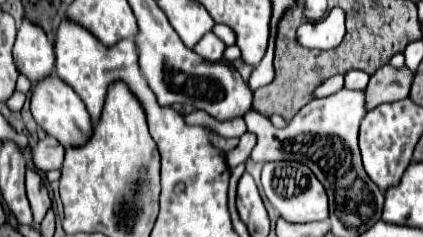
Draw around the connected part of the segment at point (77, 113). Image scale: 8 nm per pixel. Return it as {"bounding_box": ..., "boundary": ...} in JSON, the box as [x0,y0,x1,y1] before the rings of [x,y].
{"bounding_box":[30,75,94,149],"boundary":[[[56,75],[46,77],[44,81],[40,81],[34,91],[32,91],[32,103],[30,103],[30,111],[34,121],[46,131],[46,135],[58,139],[58,143],[68,149],[68,147],[80,147],[84,145],[92,131],[94,131],[94,123],[90,119],[90,115],[86,113],[86,107],[82,105],[82,99],[70,89],[70,85],[66,85],[62,79],[58,79]]]}

